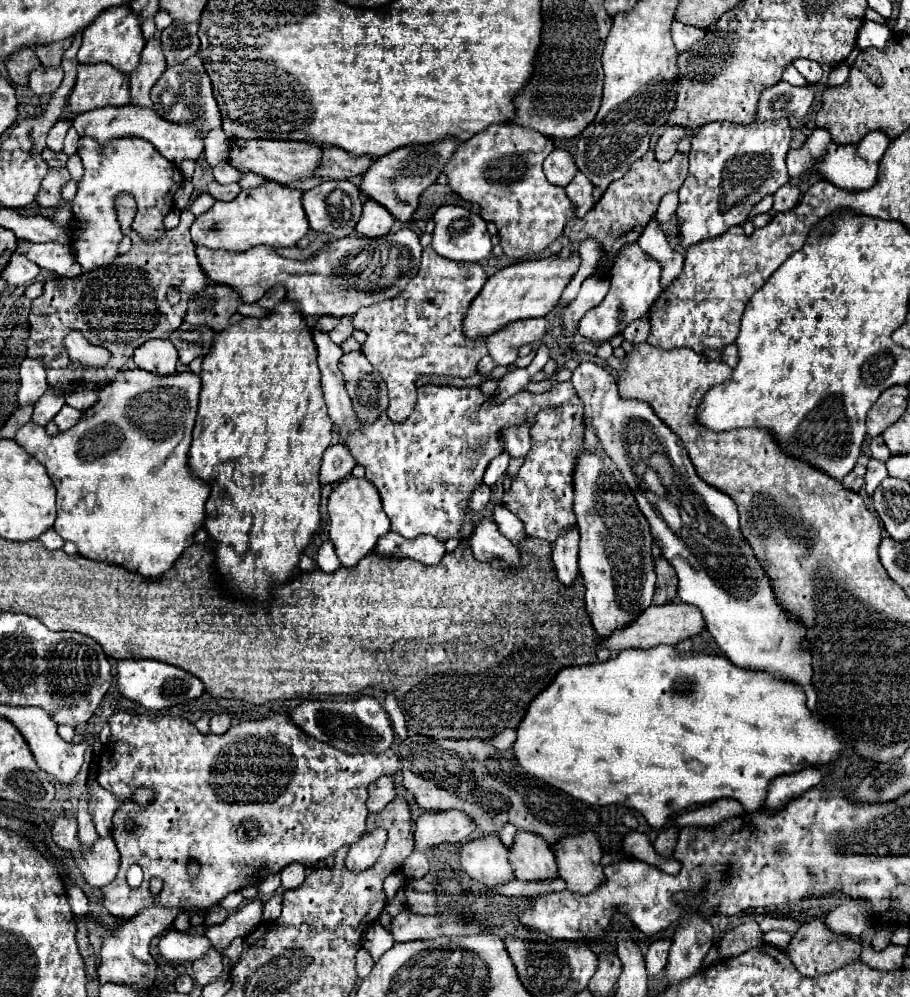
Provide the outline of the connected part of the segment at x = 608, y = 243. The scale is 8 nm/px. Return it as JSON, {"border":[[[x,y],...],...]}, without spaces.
{"border":[[[660,126],[650,142],[650,150],[646,152],[646,156],[642,156],[640,160],[636,160],[628,172],[628,176],[612,182],[608,186],[608,190],[602,194],[602,198],[598,200],[598,204],[584,216],[584,218],[570,218],[566,228],[564,228],[564,236],[570,242],[582,242],[586,238],[596,238],[600,242],[600,246],[604,248],[604,262],[598,268],[598,272],[610,272],[612,260],[616,256],[616,252],[626,246],[632,244],[640,238],[644,226],[654,218],[660,198],[666,192],[674,192],[680,190],[682,182],[688,176],[688,156],[684,154],[676,154],[670,162],[658,162],[654,158],[654,146],[658,142],[658,138],[664,134],[664,126]]]}

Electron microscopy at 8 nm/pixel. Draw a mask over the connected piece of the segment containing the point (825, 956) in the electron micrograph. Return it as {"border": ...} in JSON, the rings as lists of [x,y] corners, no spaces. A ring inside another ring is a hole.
{"border":[[[822,920],[804,922],[800,926],[800,930],[792,936],[790,946],[786,948],[788,958],[792,960],[792,964],[796,964],[796,970],[802,976],[818,976],[818,974],[842,968],[844,964],[850,964],[852,960],[858,960],[860,952],[862,952],[862,944],[860,944],[858,938],[832,936],[832,932],[828,932],[828,928],[824,926]]]}

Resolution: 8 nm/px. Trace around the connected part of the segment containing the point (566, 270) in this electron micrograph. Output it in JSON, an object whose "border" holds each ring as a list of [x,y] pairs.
{"border":[[[552,254],[548,258],[518,262],[508,268],[498,270],[488,278],[480,294],[474,298],[472,306],[468,308],[468,316],[464,318],[464,332],[468,338],[478,336],[490,336],[492,332],[500,330],[502,326],[524,320],[524,318],[538,318],[546,316],[560,304],[560,296],[568,282],[574,278],[574,274],[580,268],[580,256],[572,254],[568,258],[562,258],[558,254]]]}

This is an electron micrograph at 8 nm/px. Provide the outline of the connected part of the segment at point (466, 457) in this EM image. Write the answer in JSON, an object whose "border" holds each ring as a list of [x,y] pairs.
{"border":[[[316,322],[312,324],[312,332],[318,348],[324,398],[328,414],[338,428],[338,436],[350,448],[356,462],[366,468],[366,478],[380,492],[392,530],[406,538],[416,538],[420,534],[436,536],[442,542],[448,538],[460,538],[466,500],[482,484],[486,464],[504,450],[502,432],[508,426],[520,426],[524,420],[532,426],[542,408],[562,406],[576,394],[572,382],[558,382],[544,394],[522,390],[504,404],[494,404],[492,396],[484,396],[480,388],[422,384],[418,388],[416,408],[406,422],[396,424],[382,414],[378,422],[364,426],[354,416],[344,380],[336,368],[344,354],[342,348],[334,344]]]}

